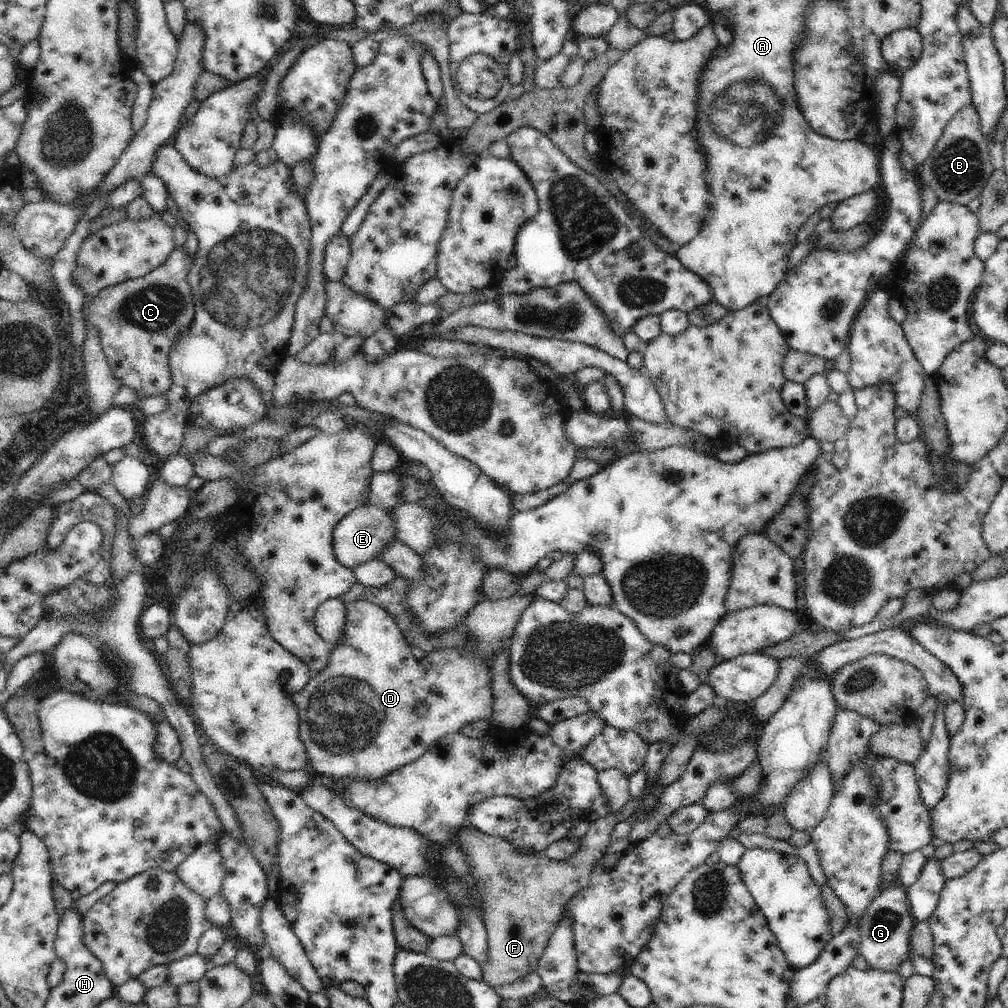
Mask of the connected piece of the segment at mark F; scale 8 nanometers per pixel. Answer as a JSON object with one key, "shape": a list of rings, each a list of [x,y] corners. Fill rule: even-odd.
{"shape":[[[644,792],[642,798],[628,800],[620,812],[592,821],[586,836],[580,839],[578,850],[568,860],[560,860],[560,862],[550,860],[544,854],[536,856],[530,853],[524,854],[517,851],[516,847],[506,840],[486,835],[476,828],[470,826],[461,828],[457,833],[457,844],[460,844],[460,850],[468,858],[470,874],[478,882],[478,894],[482,898],[481,916],[487,932],[488,960],[481,965],[482,981],[491,988],[498,988],[498,986],[513,985],[524,976],[537,971],[538,960],[546,951],[550,938],[558,928],[558,922],[563,918],[564,906],[572,896],[576,896],[580,890],[588,886],[592,868],[604,857],[605,851],[611,844],[610,836],[614,828],[620,822],[630,818],[640,808],[646,796],[648,794]]]}

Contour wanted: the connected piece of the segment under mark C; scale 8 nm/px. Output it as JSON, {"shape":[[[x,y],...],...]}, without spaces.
{"shape":[[[184,246],[176,248],[168,260],[152,270],[144,277],[118,282],[114,286],[108,286],[90,304],[86,304],[86,312],[82,312],[85,324],[90,324],[98,330],[96,338],[100,342],[102,352],[114,370],[114,376],[121,386],[130,386],[134,392],[138,392],[138,401],[146,396],[158,396],[166,394],[172,386],[170,364],[170,352],[174,346],[174,338],[182,332],[186,332],[192,326],[194,320],[194,298],[192,298],[192,288],[188,281],[188,272],[194,264],[194,255],[188,255]]]}

